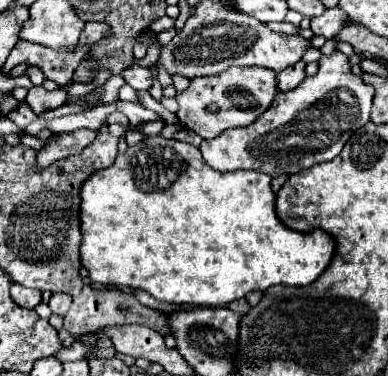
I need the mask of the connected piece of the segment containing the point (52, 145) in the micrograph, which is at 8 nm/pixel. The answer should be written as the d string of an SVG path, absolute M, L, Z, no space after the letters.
M74 130L68 134L54 134L36 156L36 170L48 168L52 162L80 154L96 138L94 130Z

